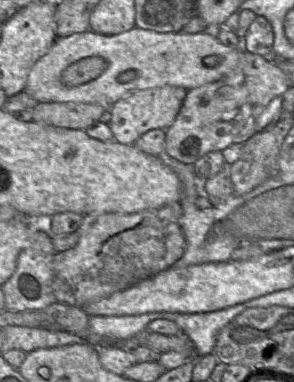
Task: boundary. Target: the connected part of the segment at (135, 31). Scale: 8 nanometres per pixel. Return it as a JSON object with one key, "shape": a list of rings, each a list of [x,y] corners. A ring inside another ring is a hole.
{"shape":[[[135,26],[118,35],[102,35],[89,29],[69,37],[57,37],[50,50],[31,68],[24,91],[38,103],[73,102],[109,108],[134,91],[165,85],[190,90],[223,78],[236,66],[243,51],[222,44],[214,31],[196,34],[158,33]],[[96,56],[108,63],[107,70],[100,77],[71,88],[61,84],[62,72],[66,68],[81,59]]]}

